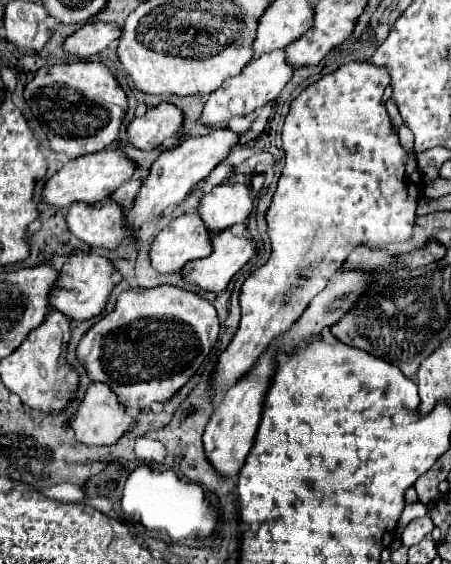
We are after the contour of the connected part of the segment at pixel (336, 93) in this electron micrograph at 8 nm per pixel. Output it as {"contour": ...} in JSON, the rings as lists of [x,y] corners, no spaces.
{"contour":[[[350,62],[308,86],[292,102],[282,128],[286,166],[266,214],[272,256],[262,268],[254,270],[242,286],[240,328],[228,350],[220,354],[212,376],[214,392],[230,388],[256,364],[268,344],[276,336],[282,336],[306,310],[310,300],[324,290],[330,276],[346,262],[348,254],[358,244],[364,242],[368,246],[382,246],[410,240],[424,178],[418,172],[416,154],[402,150],[398,136],[392,132],[388,112],[382,106],[382,94],[388,84],[388,70],[372,66],[370,62]]]}

